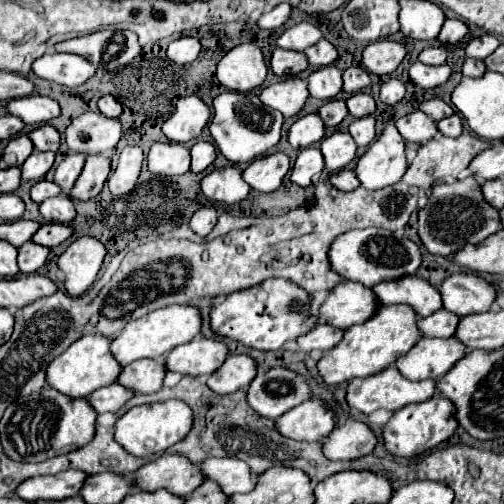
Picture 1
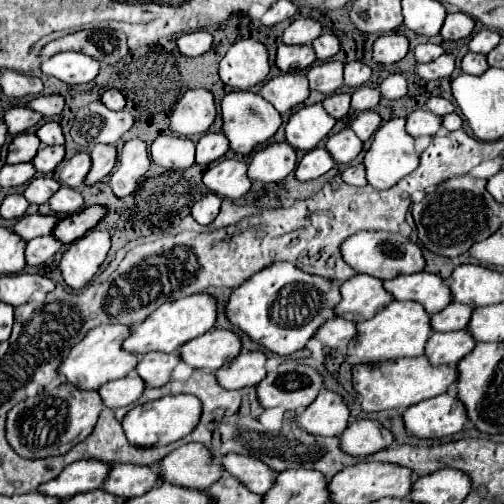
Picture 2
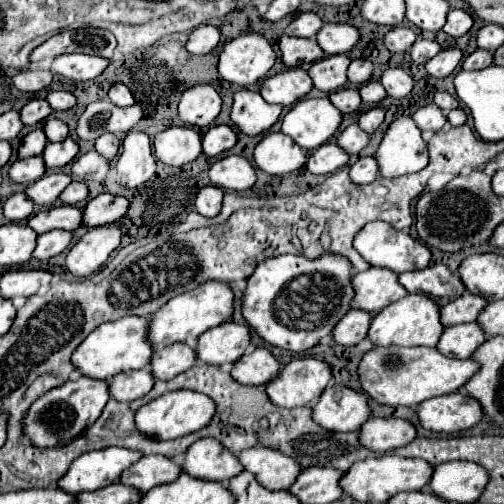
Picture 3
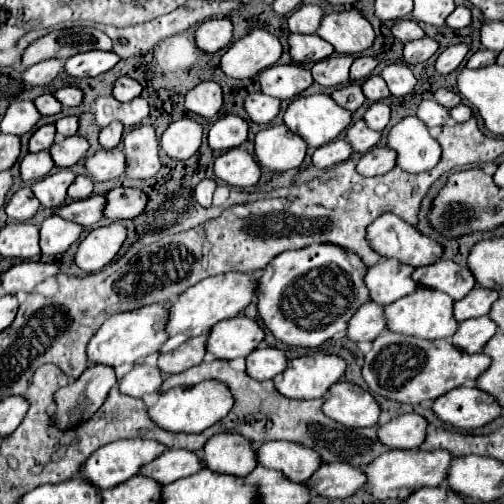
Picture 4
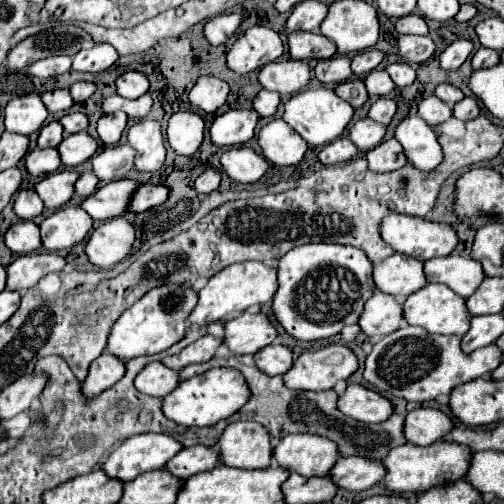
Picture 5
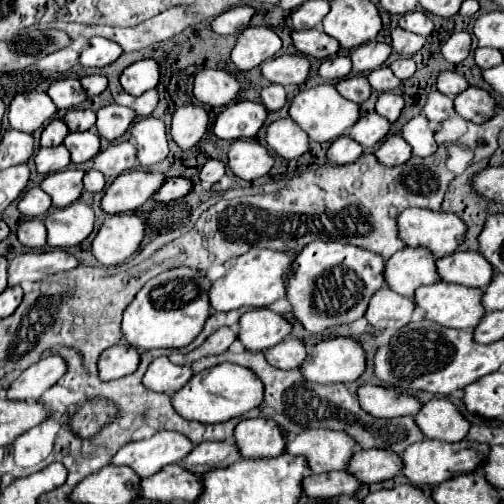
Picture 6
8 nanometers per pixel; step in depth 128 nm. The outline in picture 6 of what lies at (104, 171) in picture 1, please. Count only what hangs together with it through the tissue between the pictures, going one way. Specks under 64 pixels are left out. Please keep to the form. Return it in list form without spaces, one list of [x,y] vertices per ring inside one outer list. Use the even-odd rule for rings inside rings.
[[[110,104],[110,106],[100,108],[96,112],[96,116],[98,116],[98,120],[96,120],[98,134],[110,142],[120,138],[136,118],[136,114],[130,108],[124,108],[118,104]]]

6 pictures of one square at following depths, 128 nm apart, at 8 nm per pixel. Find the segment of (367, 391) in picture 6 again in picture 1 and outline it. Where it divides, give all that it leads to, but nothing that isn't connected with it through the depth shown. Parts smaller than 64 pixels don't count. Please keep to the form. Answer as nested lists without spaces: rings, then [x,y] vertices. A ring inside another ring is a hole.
[[[316,398],[302,402],[276,420],[276,430],[280,436],[306,442],[322,442],[334,426],[334,412]]]

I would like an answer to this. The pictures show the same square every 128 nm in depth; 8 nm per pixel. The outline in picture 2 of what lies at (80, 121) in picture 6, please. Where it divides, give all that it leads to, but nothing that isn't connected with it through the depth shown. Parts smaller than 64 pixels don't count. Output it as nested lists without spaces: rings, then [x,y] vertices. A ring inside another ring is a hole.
[[[44,122],[38,130],[36,136],[40,138],[40,142],[44,146],[52,146],[52,144],[64,144],[64,136],[62,136],[62,128],[58,122]]]

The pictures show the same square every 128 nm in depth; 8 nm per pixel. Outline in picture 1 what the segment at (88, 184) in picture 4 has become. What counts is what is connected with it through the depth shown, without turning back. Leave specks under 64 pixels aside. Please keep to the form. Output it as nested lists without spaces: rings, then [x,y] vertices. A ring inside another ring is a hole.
[[[56,196],[56,198],[48,198],[40,204],[40,214],[46,222],[56,222],[56,224],[70,224],[76,216],[74,210],[74,202],[68,200],[68,196]]]

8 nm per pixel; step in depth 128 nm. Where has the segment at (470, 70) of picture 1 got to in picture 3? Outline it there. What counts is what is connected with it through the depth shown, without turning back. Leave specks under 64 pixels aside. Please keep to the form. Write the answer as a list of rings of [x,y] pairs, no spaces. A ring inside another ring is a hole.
[[[474,50],[464,62],[462,68],[464,70],[484,70],[492,64],[492,52],[488,50]]]

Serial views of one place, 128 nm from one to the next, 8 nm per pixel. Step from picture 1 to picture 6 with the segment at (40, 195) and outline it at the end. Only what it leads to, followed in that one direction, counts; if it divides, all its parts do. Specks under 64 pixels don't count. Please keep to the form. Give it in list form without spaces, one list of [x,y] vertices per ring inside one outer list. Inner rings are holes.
[[[60,170],[56,174],[48,174],[40,188],[52,198],[52,206],[66,208],[68,204],[76,202],[82,194],[82,170]]]

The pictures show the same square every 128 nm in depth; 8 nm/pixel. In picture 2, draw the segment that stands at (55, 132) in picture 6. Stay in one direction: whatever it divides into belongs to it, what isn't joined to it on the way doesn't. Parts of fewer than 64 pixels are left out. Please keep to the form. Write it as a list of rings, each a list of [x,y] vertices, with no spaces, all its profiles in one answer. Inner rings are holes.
[[[18,134],[8,146],[6,164],[32,162],[38,148],[40,148],[40,140],[36,140],[36,134]]]

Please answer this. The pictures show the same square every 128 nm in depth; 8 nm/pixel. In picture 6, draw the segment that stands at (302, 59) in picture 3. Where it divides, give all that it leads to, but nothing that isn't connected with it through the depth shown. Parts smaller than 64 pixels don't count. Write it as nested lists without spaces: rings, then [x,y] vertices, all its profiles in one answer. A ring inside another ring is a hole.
[[[316,28],[292,32],[292,44],[300,54],[312,58],[330,58],[340,50],[340,44],[334,38]]]

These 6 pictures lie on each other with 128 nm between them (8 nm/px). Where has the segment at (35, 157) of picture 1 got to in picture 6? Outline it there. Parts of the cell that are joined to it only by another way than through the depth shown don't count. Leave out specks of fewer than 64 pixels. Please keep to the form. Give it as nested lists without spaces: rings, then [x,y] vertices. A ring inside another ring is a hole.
[[[88,130],[88,132],[74,132],[74,134],[66,136],[64,146],[70,152],[70,160],[74,164],[82,164],[82,162],[94,158],[100,152],[100,138],[92,130]]]

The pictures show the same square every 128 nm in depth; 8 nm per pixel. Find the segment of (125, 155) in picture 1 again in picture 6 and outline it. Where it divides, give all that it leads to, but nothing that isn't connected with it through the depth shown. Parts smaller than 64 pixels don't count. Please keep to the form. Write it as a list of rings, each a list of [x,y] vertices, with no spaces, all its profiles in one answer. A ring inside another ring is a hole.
[[[140,118],[130,126],[130,134],[136,142],[138,162],[142,168],[162,162],[168,156],[168,138],[166,126],[158,118]]]

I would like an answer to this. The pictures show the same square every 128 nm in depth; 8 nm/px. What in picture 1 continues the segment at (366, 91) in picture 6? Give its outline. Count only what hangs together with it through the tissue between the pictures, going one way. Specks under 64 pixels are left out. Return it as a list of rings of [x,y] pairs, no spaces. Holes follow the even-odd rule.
[[[330,100],[320,108],[318,114],[326,126],[338,126],[346,118],[348,110],[346,110],[344,100]]]

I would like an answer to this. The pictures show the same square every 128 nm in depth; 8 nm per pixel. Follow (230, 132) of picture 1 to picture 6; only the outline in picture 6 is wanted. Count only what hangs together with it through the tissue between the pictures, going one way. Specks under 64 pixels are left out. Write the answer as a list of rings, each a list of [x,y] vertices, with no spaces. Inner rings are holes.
[[[272,84],[260,92],[260,98],[262,98],[262,104],[268,112],[276,112],[286,104],[286,90],[282,86]]]

